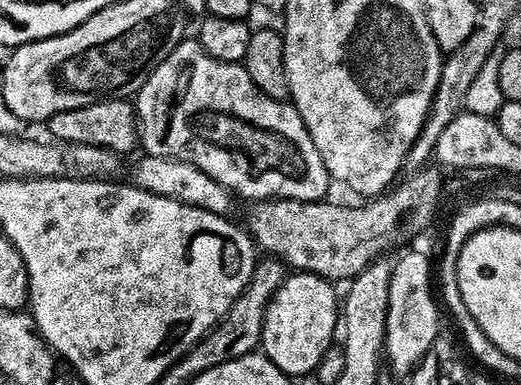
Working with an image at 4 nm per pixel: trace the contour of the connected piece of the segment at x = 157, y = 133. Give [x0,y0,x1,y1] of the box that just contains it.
[132,38,332,202]

